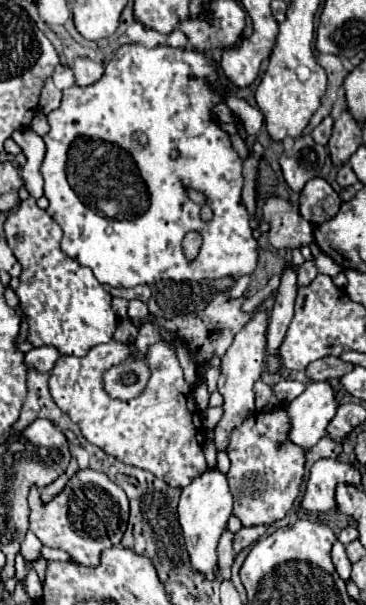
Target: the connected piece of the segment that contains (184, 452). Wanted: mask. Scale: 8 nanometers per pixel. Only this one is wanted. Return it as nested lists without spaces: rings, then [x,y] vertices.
[[[112,339],[108,343],[94,345],[86,357],[66,357],[60,355],[58,349],[44,345],[28,351],[24,359],[30,367],[42,373],[48,373],[54,367],[50,371],[50,393],[56,405],[80,427],[88,443],[128,465],[154,473],[170,487],[182,489],[206,469],[206,459],[202,453],[206,429],[194,399],[194,389],[184,381],[184,373],[172,345],[158,341],[150,345],[142,357],[150,369],[146,389],[130,401],[110,397],[104,391],[104,373],[134,355],[134,343],[120,343]]]

